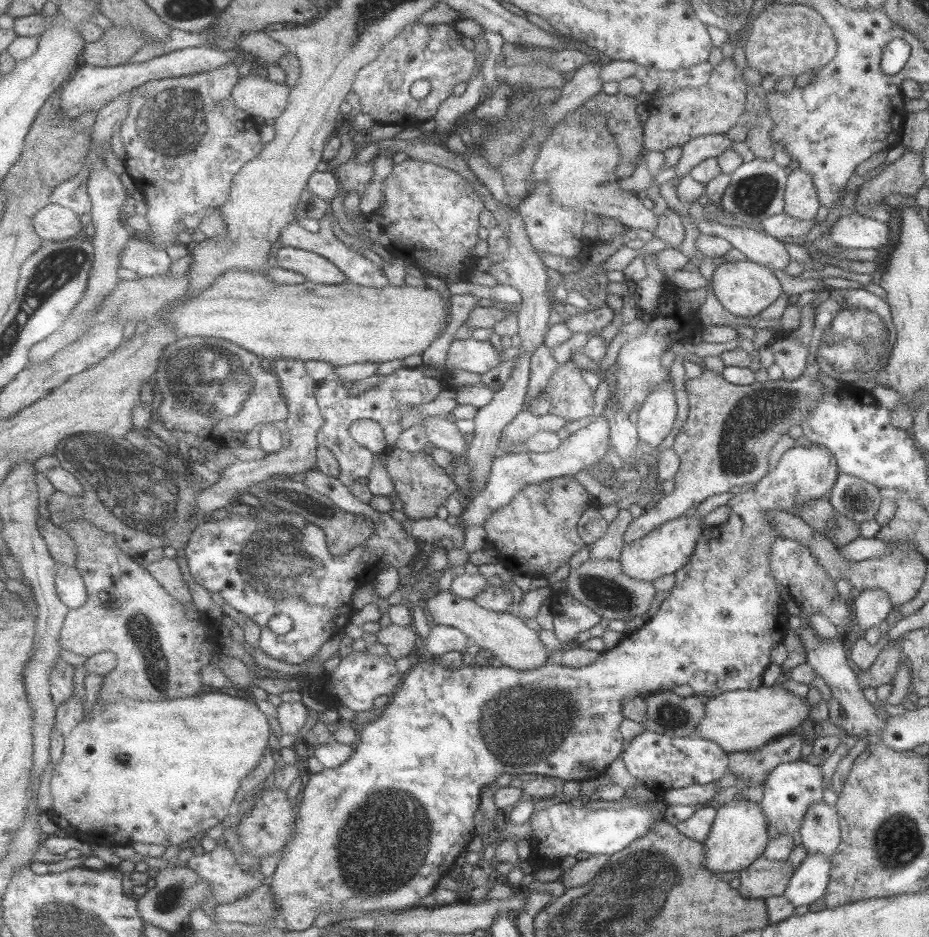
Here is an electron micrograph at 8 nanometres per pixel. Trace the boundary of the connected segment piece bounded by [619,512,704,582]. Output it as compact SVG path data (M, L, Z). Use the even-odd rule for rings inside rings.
M692 512L674 520L668 520L668 522L660 524L656 530L643 536L642 539L625 544L619 558L623 562L624 572L628 576L632 576L634 580L648 580L650 582L665 574L675 574L690 561L698 539L704 532L703 525L704 519Z

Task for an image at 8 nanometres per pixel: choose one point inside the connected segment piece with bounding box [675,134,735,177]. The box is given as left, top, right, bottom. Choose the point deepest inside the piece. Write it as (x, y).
(695, 151)

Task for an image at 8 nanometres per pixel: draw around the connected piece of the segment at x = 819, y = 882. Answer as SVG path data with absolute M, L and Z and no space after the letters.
M808 853L804 862L793 872L783 895L795 908L809 906L824 896L830 881L830 872L830 859L818 853Z

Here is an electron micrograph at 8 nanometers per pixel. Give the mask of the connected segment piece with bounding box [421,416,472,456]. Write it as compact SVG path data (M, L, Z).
M432 416L426 417L421 424L436 447L446 449L454 456L469 453L472 442L466 442L457 422L450 422L445 416Z

